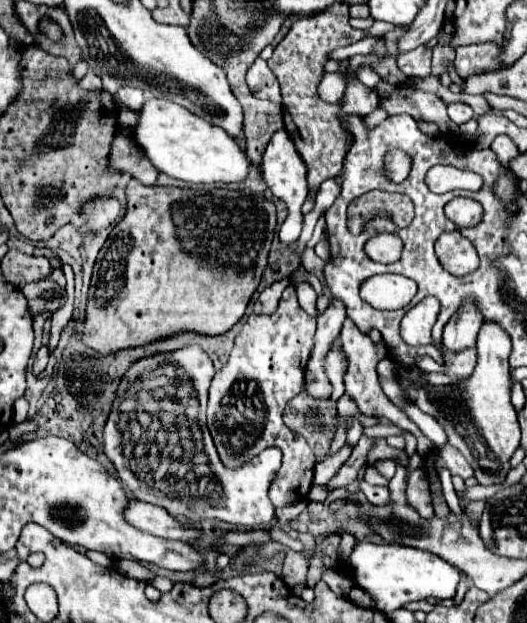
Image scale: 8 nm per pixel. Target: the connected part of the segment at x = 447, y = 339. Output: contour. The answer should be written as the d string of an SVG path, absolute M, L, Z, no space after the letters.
M464 305L444 327L444 347L448 351L464 351L474 347L478 331L482 327L482 315L474 305Z

